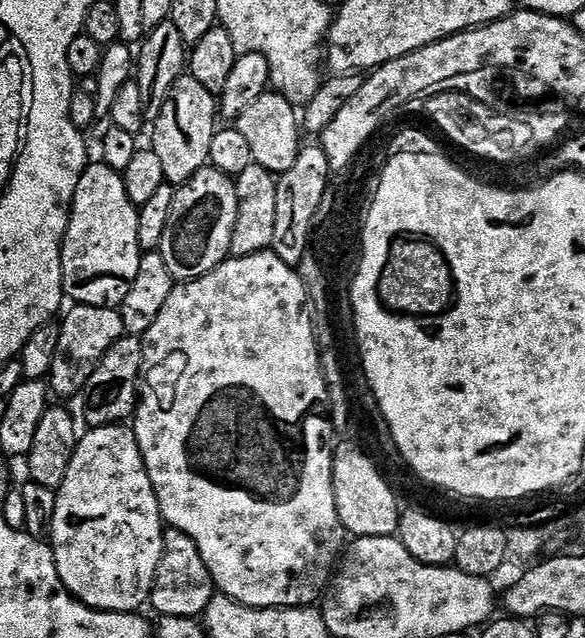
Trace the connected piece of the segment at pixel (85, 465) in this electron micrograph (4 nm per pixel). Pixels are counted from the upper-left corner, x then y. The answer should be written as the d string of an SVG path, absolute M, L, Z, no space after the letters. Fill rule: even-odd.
M106 424L81 433L68 472L56 489L56 515L48 543L54 550L56 570L64 586L81 604L101 612L138 612L154 588L154 579L164 550L164 521L152 478L144 466L133 431L122 424Z

